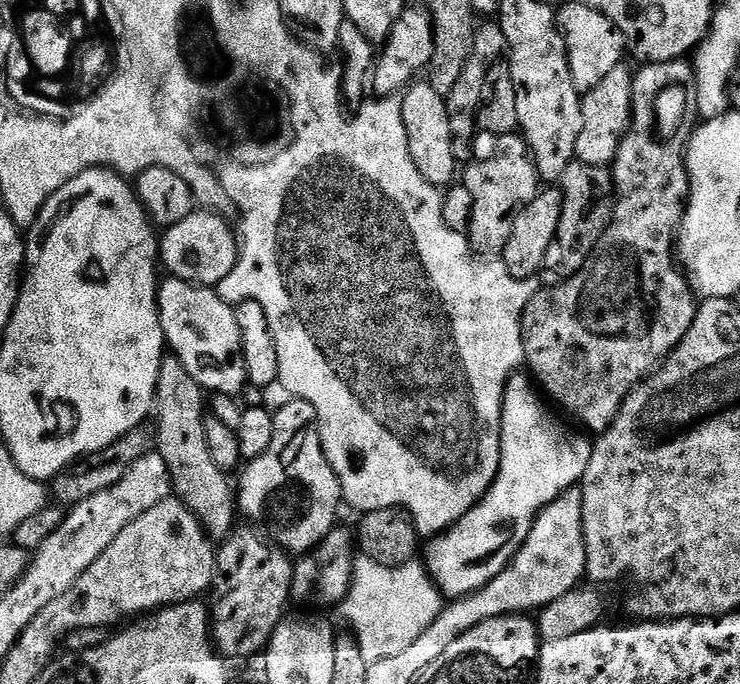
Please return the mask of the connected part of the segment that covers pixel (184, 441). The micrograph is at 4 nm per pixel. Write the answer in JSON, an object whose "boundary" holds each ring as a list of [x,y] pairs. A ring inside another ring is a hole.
{"boundary":[[[174,354],[165,355],[156,383],[156,451],[170,470],[173,493],[199,518],[204,530],[214,540],[225,539],[238,516],[235,491],[230,488],[227,473],[219,470],[206,443],[206,394]]]}

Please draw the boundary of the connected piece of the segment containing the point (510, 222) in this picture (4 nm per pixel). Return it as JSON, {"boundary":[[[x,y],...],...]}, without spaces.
{"boundary":[[[509,134],[499,137],[499,148],[494,158],[485,161],[473,159],[463,169],[462,182],[474,198],[474,210],[470,214],[470,226],[466,233],[473,252],[484,258],[496,258],[503,253],[510,233],[514,231],[514,221],[518,214],[534,202],[536,193],[541,191],[542,181],[532,160],[532,149],[524,141],[523,135]]]}

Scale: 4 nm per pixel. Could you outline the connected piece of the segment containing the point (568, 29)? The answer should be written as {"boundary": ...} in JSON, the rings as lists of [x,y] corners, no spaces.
{"boundary":[[[579,2],[564,4],[558,8],[558,23],[564,45],[568,51],[568,65],[572,71],[572,81],[576,91],[583,94],[594,90],[610,70],[621,67],[620,60],[626,56],[626,41],[624,35],[598,10],[590,6],[582,6]]]}

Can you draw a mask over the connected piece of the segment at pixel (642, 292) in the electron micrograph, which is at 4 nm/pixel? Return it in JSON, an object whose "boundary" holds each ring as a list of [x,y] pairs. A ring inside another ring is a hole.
{"boundary":[[[687,59],[645,63],[640,69],[635,69],[632,78],[632,123],[618,146],[616,159],[610,165],[614,189],[612,225],[602,234],[586,266],[582,266],[582,270],[570,279],[553,283],[556,284],[553,288],[541,287],[526,306],[522,318],[527,371],[557,409],[565,408],[582,427],[589,428],[584,430],[592,434],[604,432],[612,425],[624,399],[637,384],[648,379],[663,364],[678,342],[682,342],[696,317],[697,308],[672,308],[678,296],[672,292],[672,276],[676,286],[676,280],[682,282],[685,275],[674,249],[678,244],[684,210],[688,207],[688,143],[684,140],[684,132],[679,129],[665,140],[658,135],[656,98],[668,87],[681,87],[688,95],[683,124],[692,124],[692,116],[700,120],[698,112],[692,112],[692,108],[698,108],[696,71]]]}

